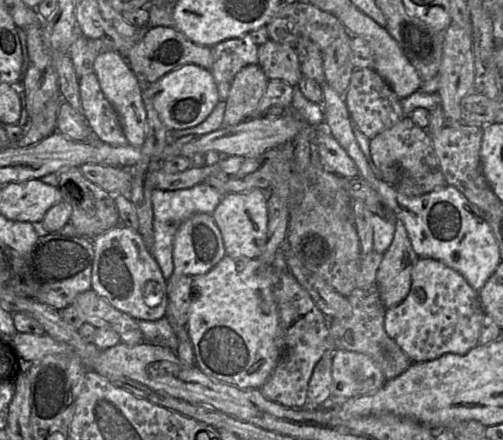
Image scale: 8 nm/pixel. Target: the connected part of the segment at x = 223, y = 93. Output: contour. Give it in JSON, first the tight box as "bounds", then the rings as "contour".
{"bounds":[210,36,258,101],"contour":[[[251,36],[227,39],[211,47],[213,64],[210,72],[215,80],[220,101],[226,101],[235,75],[245,66],[258,63],[258,45]]]}

